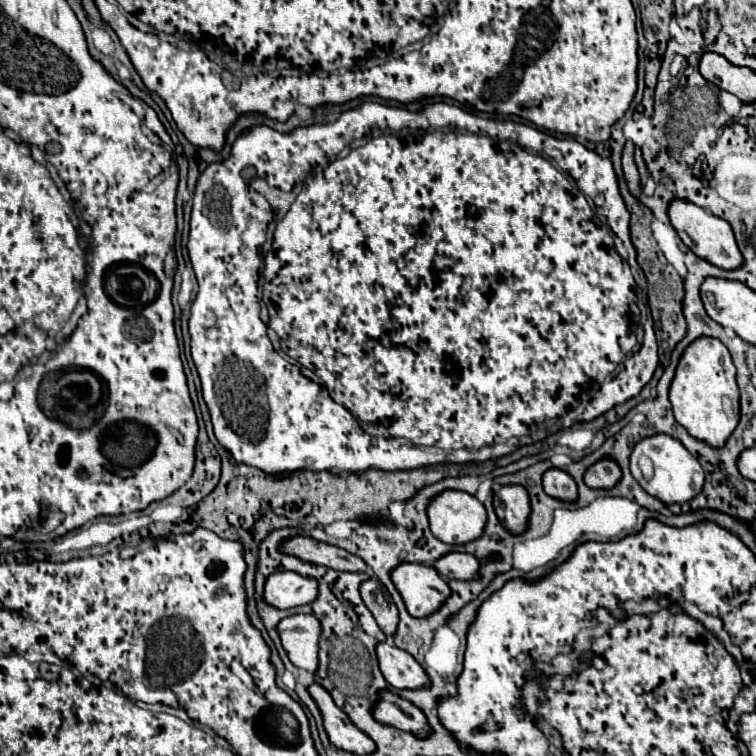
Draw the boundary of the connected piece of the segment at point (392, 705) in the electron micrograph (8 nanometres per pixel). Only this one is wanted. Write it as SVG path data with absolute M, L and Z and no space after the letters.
M388 690L382 692L380 702L374 706L374 718L378 722L412 732L412 734L416 734L416 738L428 738L428 734L432 734L432 728L428 726L424 712L420 708L416 708L412 702L400 698L398 694L392 694Z

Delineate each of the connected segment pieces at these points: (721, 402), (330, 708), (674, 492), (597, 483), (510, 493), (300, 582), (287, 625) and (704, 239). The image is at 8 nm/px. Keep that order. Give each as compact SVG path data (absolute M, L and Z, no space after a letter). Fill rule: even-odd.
M698 338L686 348L670 386L670 402L676 422L684 426L692 438L706 442L712 448L724 446L740 422L740 392L736 384L736 368L728 348L720 340Z
M312 684L308 690L322 712L324 728L330 736L330 742L336 748L354 752L354 754L372 754L374 752L372 738L368 738L368 734L364 734L360 728L352 724L352 720L334 704L332 696L320 684Z
M656 434L650 438L644 438L636 444L632 456L630 456L630 470L632 476L638 480L638 484L654 498L658 498L664 504L682 504L682 502L690 502L696 494L700 494L702 486L704 486L704 470L698 464L698 460L672 436L666 434ZM640 456L648 456L654 464L654 478L652 480L644 480L640 468L638 468L638 460Z
M600 460L594 466L590 466L584 474L584 482L590 488L602 488L602 490L610 490L614 488L622 478L622 472L618 468L618 464L614 460Z
M502 486L494 494L494 510L506 530L512 534L520 534L524 526L528 526L530 496L524 486Z
M274 572L266 580L264 598L280 610L312 604L318 598L318 582L316 578L300 576L296 572Z
M310 614L288 616L278 624L278 632L290 660L298 668L304 668L310 674L316 674L320 620Z
M674 200L668 208L668 216L672 220L672 226L674 230L678 232L678 236L682 238L682 242L702 260L708 260L710 264L718 266L718 268L724 268L724 270L736 270L742 266L744 258L740 254L740 248L736 244L736 238L734 238L734 232L732 232L732 226L714 216L714 214L708 214L704 208L700 206L694 206L692 202L686 202L686 200Z

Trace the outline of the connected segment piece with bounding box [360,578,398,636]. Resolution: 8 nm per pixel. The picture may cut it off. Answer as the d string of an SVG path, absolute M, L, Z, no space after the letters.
M370 578L360 586L360 592L362 592L364 604L374 614L380 630L386 636L394 636L396 626L398 626L398 608L392 602L392 598L390 598L388 590L384 588L384 584L376 578Z

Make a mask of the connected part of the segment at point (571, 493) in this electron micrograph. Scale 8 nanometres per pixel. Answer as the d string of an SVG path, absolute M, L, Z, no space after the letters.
M552 468L544 474L544 492L562 502L578 500L578 488L576 488L576 482L572 480L572 476L562 470L556 470L556 468Z

